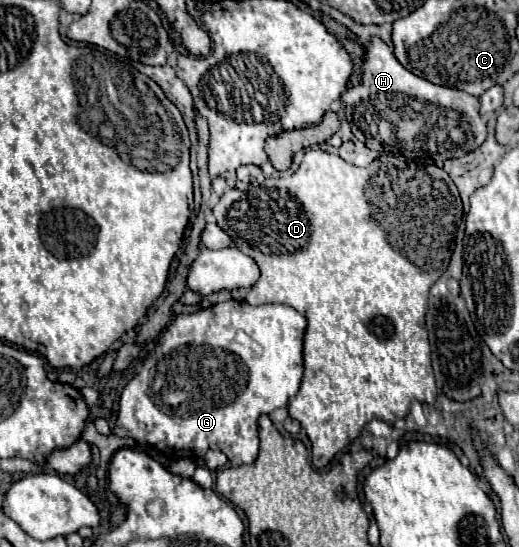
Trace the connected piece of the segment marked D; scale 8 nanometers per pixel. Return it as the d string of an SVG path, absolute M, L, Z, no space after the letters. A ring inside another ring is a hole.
M307 148L303 164L299 166L299 170L293 176L269 178L269 180L265 180L265 186L259 186L259 188L253 188L247 192L229 188L229 190L225 190L225 194L221 196L221 200L217 202L213 212L215 212L217 224L233 238L235 246L241 252L245 252L247 256L251 256L261 268L261 278L249 290L245 300L255 306L267 304L267 302L289 304L295 310L303 312L303 316L307 318L305 352L303 352L307 364L305 364L301 388L299 388L297 396L289 402L289 414L295 420L299 420L299 424L305 428L305 432L311 440L312 465L315 468L325 468L333 460L333 456L339 450L343 450L351 440L355 440L371 420L377 418L387 424L393 424L397 418L405 418L409 414L413 400L419 400L425 404L435 402L437 386L435 386L435 376L433 376L433 368L431 368L431 360L429 360L429 338L425 332L427 298L429 298L429 288L433 286L433 282L437 282L437 278L447 270L447 264L451 260L451 250L453 250L453 232L457 228L455 222L457 222L457 216L463 216L463 206L461 206L457 186L453 184L451 176L445 170L437 168L435 164L419 166L415 162L409 162L405 156L391 154L391 152L383 154L381 158L377 158L375 162L371 162L365 168L357 168L357 166L345 162L343 158L339 158L337 154Z

